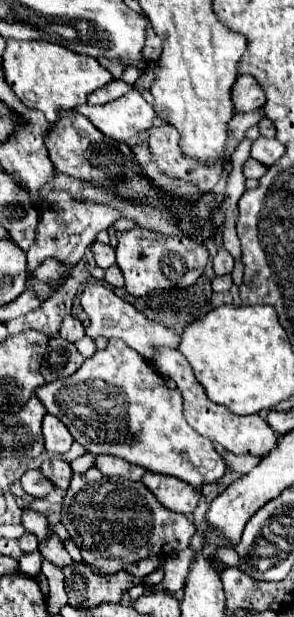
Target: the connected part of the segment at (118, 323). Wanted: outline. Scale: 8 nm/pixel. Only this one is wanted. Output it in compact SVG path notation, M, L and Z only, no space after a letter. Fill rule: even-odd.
M89 284L89 286L83 290L83 294L81 294L81 306L83 306L83 310L87 312L87 316L89 316L89 320L91 320L89 328L85 329L85 334L89 338L99 338L99 336L103 336L103 338L107 338L107 340L111 340L111 338L123 340L129 348L137 350L137 352L139 352L143 358L147 358L147 360L153 360L157 348L177 350L179 344L181 344L181 338L179 338L175 332L171 332L171 330L165 328L163 324L157 324L157 322L145 318L141 312L137 312L137 310L133 308L133 304L121 300L115 292L107 290L107 288L101 286L101 284Z

